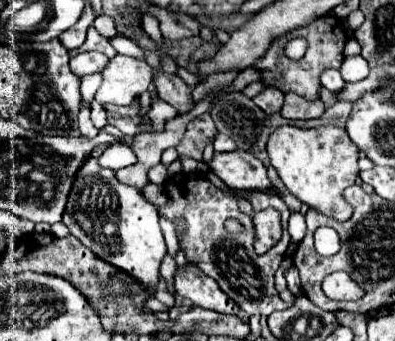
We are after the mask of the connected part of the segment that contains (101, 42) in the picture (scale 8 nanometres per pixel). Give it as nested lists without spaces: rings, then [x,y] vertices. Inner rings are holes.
[[[93,29],[93,39],[87,39],[85,45],[81,45],[81,47],[69,51],[69,53],[71,53],[71,55],[79,55],[81,51],[89,51],[89,49],[93,49],[93,51],[101,51],[101,53],[105,53],[107,57],[113,57],[113,55],[117,53],[117,51],[111,47],[111,43],[109,43],[105,37],[101,37],[95,29]]]

